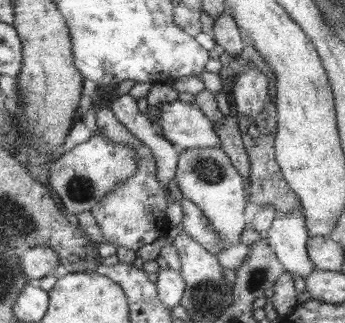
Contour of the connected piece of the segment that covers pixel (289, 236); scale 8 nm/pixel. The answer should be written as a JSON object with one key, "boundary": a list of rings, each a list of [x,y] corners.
{"boundary":[[[300,212],[281,215],[275,220],[266,237],[287,272],[304,280],[317,270],[317,265],[308,255],[311,237],[305,220]]]}

